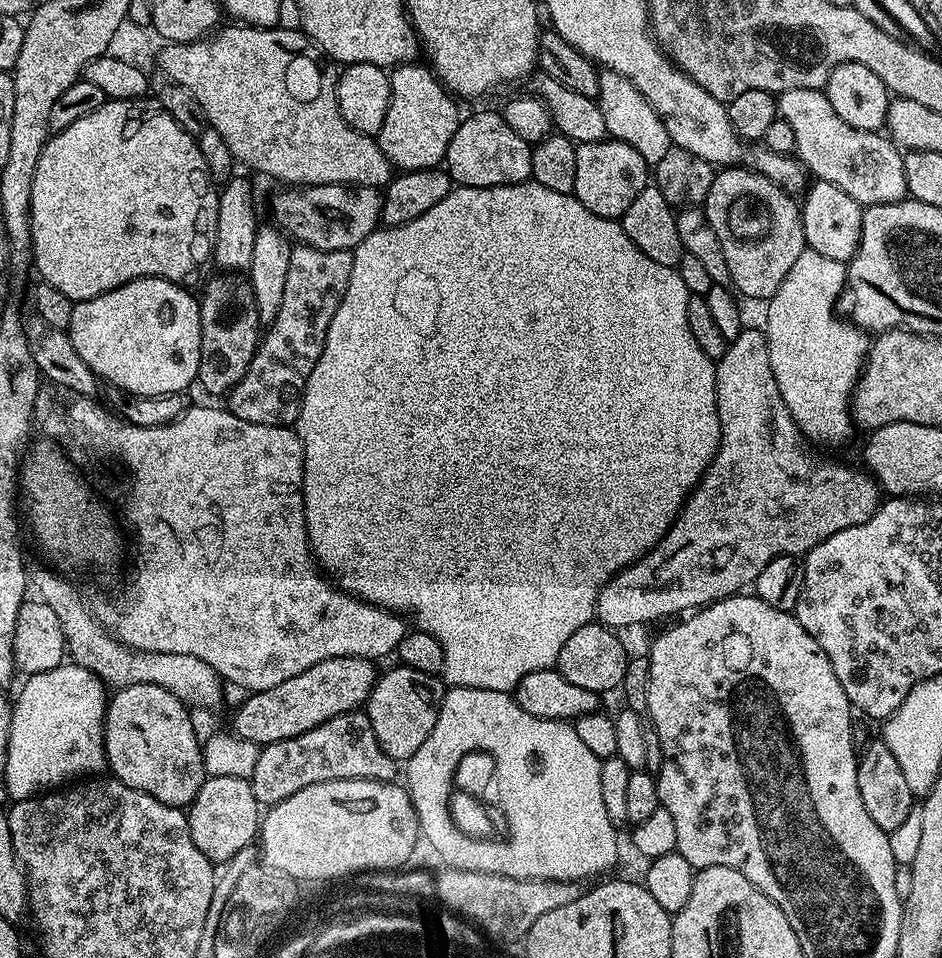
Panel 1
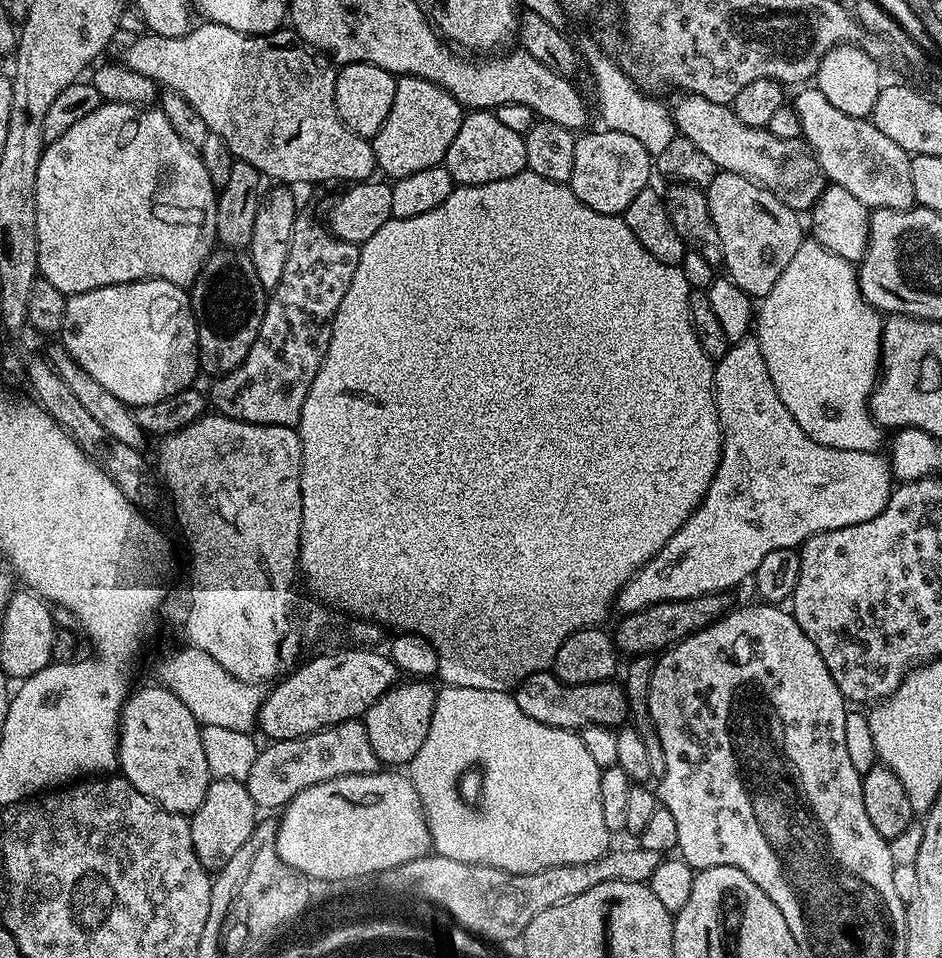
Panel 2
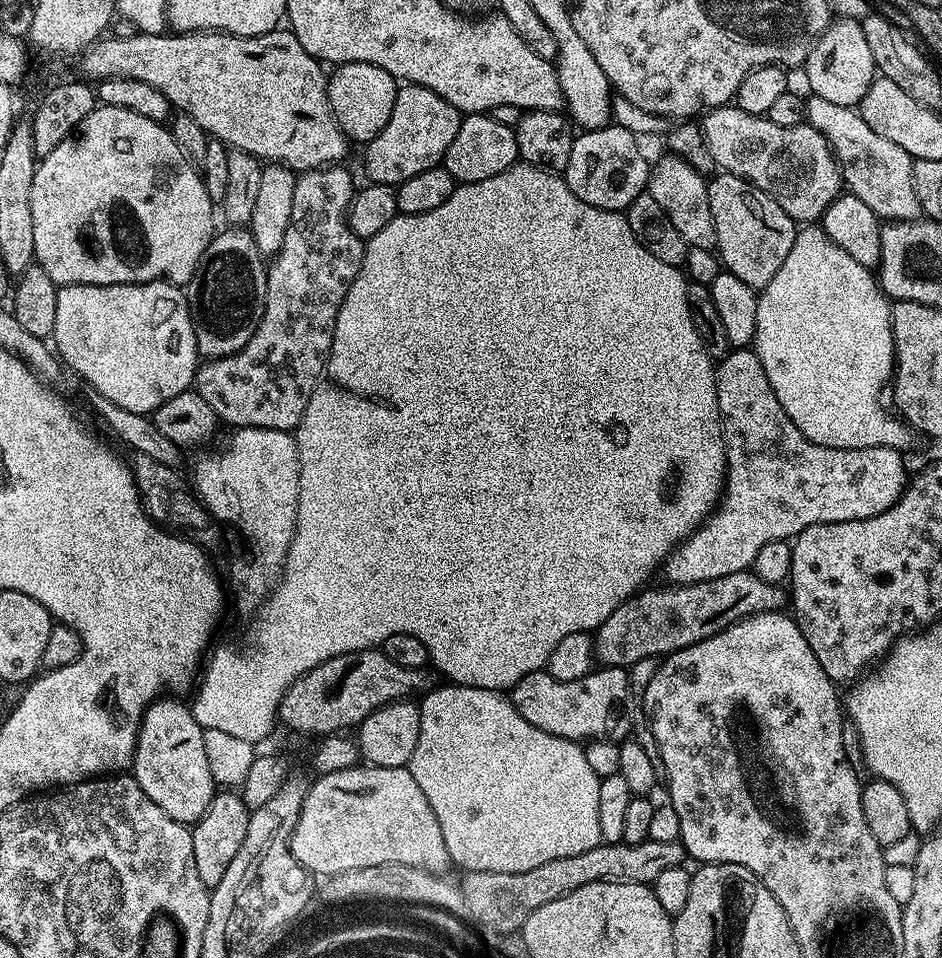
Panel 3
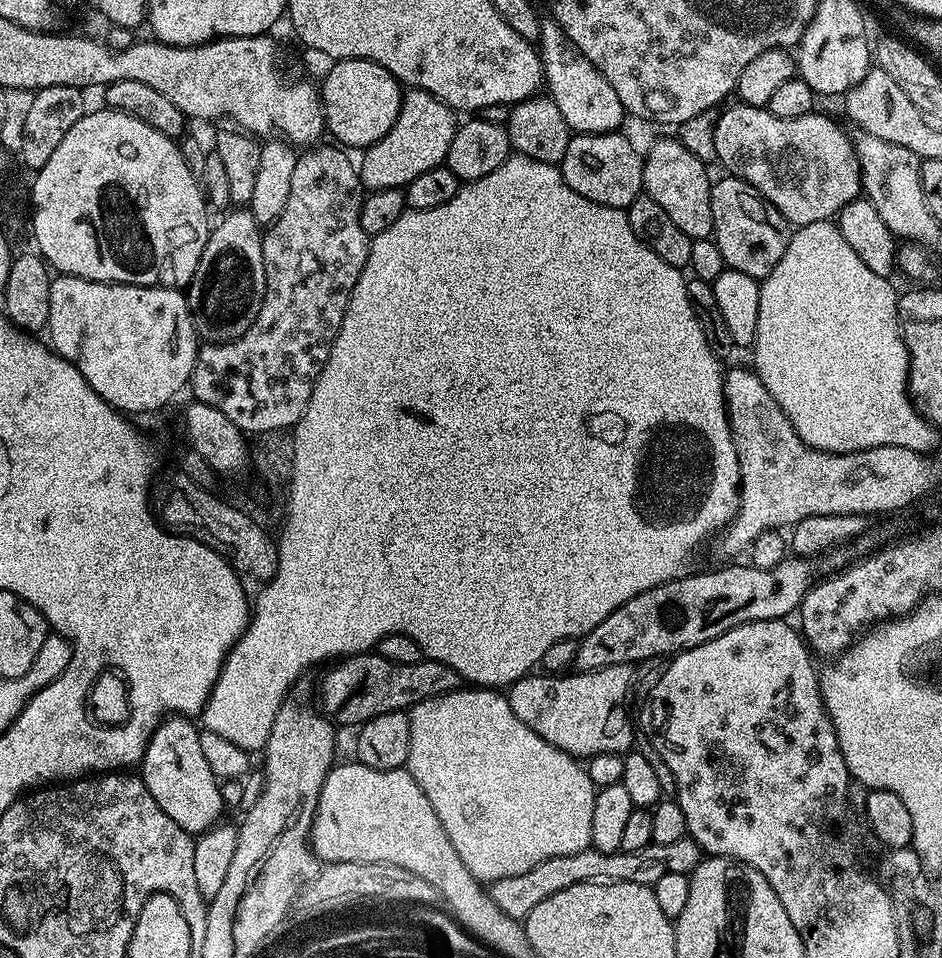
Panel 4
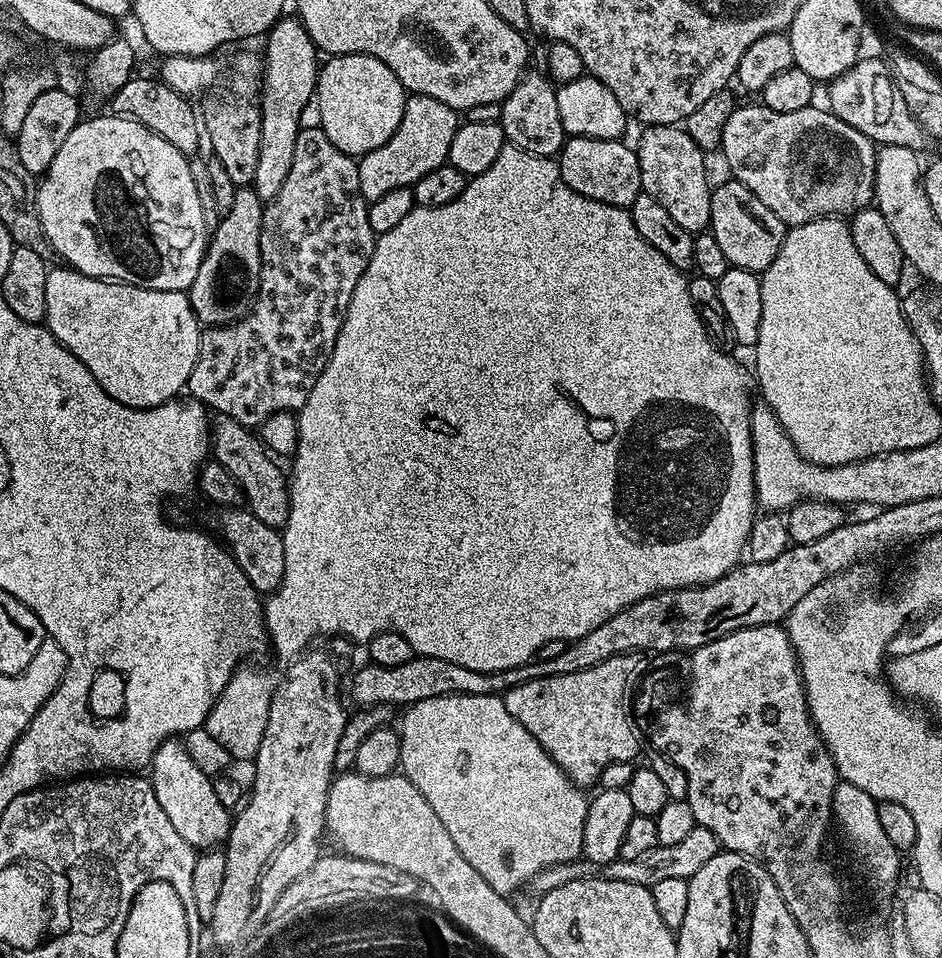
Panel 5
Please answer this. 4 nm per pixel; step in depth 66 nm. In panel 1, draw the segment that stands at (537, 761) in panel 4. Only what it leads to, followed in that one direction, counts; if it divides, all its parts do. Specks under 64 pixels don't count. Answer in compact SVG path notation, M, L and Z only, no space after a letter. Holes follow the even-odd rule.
M449 687L440 704L434 730L430 730L426 742L414 750L406 768L406 791L420 823L423 843L428 843L437 857L448 856L448 860L452 860L449 868L468 864L468 872L498 872L515 876L517 880L585 882L591 876L603 877L608 874L603 872L610 871L616 864L616 855L620 852L620 844L616 841L618 828L610 822L610 814L606 814L599 758L581 742L571 723L526 714L526 710L518 706L515 695L498 690ZM471 751L488 752L496 763L500 800L508 819L508 844L488 845L488 842L472 839L452 821L449 797L454 791L455 770L463 756ZM512 856L520 860L520 868L508 864Z

